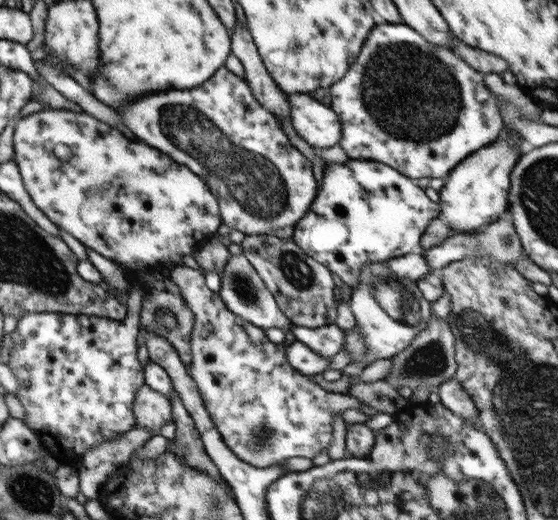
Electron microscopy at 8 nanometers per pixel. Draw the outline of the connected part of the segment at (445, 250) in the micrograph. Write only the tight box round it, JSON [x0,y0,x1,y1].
[420,209,527,273]

